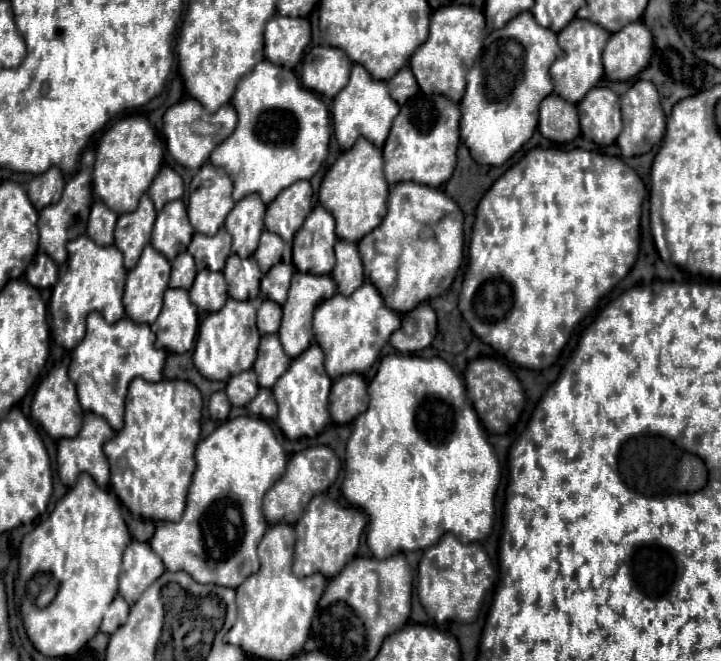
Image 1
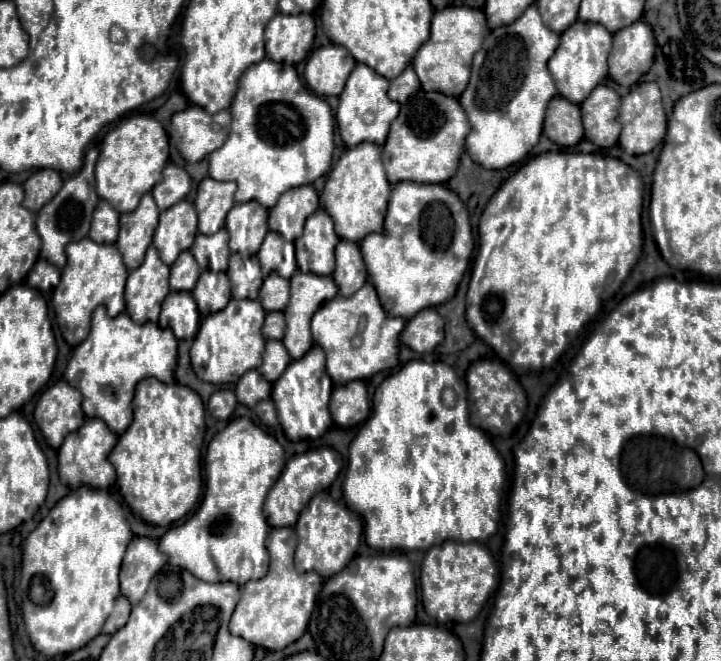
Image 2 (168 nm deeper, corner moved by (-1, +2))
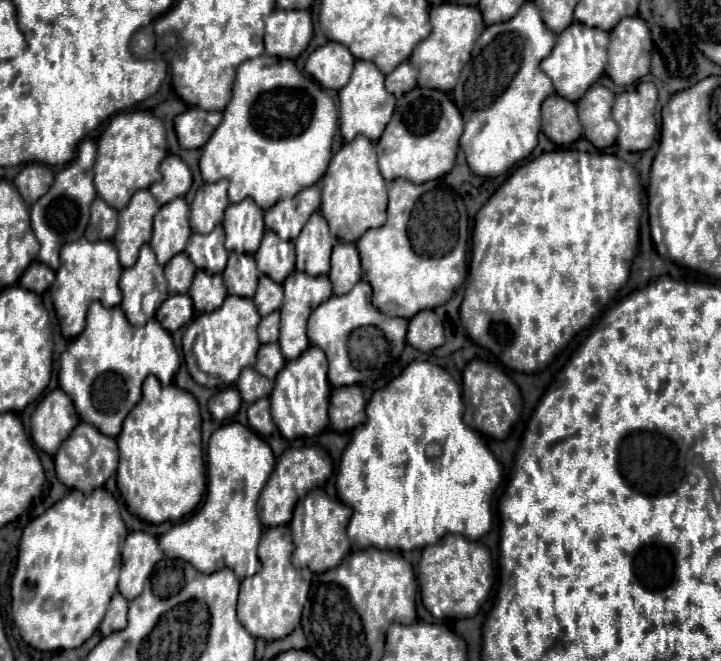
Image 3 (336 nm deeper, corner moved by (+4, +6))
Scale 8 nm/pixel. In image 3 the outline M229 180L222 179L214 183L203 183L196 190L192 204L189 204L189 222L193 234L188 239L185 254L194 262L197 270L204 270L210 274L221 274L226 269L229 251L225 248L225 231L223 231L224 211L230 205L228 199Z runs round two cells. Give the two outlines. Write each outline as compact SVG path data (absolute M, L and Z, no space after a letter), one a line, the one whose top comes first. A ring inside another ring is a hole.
M229 180L203 183L196 190L192 204L189 204L189 222L193 233L209 234L223 222L224 211L230 205L228 199Z
M218 224L209 234L191 234L184 252L194 262L197 270L221 274L226 269L229 258L229 251L225 248L223 226Z

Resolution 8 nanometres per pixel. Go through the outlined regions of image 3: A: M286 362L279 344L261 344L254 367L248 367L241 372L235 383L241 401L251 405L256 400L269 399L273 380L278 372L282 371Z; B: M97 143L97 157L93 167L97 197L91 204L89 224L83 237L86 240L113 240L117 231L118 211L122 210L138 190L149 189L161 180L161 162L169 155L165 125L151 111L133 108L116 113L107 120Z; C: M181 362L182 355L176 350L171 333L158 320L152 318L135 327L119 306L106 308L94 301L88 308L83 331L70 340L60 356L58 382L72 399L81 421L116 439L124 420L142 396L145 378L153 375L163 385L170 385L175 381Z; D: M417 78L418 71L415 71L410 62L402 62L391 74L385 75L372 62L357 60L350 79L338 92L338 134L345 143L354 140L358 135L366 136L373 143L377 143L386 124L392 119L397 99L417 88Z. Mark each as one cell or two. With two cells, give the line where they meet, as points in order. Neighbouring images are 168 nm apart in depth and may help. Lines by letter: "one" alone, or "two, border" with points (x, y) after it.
A: two, border (253, 369), (263, 375), (272, 380)
B: two, border (97, 197), (101, 197), (117, 211)
C: one
D: two, border (385, 75), (384, 87), (396, 99)

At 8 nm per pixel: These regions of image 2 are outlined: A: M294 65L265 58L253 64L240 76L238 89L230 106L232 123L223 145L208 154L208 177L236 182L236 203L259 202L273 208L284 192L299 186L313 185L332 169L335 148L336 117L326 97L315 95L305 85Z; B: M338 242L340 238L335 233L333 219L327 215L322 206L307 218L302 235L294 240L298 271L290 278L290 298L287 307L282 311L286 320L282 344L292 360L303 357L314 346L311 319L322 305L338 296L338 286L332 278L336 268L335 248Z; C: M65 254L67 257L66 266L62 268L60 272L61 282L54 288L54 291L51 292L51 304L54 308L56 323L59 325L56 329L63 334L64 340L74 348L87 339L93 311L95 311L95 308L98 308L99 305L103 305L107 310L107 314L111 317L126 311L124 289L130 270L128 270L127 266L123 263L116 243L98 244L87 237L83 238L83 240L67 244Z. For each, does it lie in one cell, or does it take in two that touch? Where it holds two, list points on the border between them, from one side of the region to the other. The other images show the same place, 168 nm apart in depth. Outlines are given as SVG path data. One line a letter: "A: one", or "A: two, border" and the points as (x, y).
A: one
B: two, border (298, 271), (315, 273), (331, 275)
C: one

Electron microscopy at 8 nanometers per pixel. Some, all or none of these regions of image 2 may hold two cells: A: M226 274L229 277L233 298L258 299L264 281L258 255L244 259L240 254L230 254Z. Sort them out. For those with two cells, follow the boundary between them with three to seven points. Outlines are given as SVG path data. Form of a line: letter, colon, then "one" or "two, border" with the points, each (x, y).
A: one

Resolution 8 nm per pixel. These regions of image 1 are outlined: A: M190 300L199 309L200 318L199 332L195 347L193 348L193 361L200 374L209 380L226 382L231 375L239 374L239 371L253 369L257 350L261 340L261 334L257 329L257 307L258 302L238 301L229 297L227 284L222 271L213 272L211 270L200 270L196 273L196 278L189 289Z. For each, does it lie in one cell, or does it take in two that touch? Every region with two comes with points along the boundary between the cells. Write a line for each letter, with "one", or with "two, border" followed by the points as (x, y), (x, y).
A: two, border (229, 297), (225, 304), (216, 311), (203, 314)

